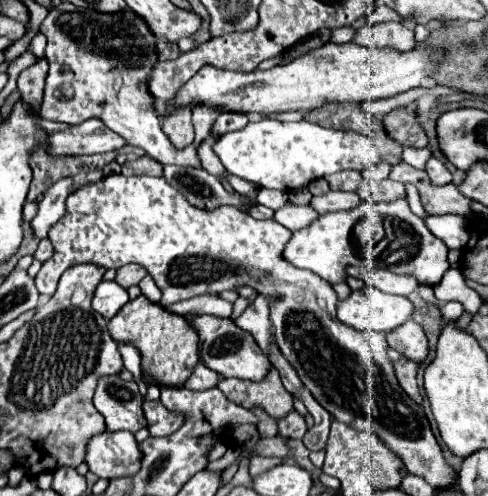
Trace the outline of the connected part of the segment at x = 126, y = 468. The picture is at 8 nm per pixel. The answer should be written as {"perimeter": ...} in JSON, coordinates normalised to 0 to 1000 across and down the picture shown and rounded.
{"perimeter":[[[213,871],[184,887],[176,931],[201,964],[275,960],[291,944],[287,895],[270,871]]]}

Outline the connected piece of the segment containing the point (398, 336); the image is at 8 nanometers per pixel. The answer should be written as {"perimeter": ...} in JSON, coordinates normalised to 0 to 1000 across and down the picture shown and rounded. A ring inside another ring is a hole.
{"perimeter":[[[836,645],[836,653],[824,653],[807,669],[799,669],[791,681],[795,681],[799,702],[816,706],[820,714],[828,714],[840,726],[865,730],[877,718],[873,673],[848,645]]]}

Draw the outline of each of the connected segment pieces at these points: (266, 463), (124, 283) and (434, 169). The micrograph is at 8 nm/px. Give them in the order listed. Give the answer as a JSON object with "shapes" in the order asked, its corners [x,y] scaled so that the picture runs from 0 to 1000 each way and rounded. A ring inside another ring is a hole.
{"shapes":[[[[520,919],[520,923],[512,927],[512,940],[508,940],[508,948],[512,948],[512,960],[516,960],[516,964],[525,964],[525,960],[533,960],[537,952],[545,952],[545,948],[553,948],[553,944],[561,944],[566,935],[574,935],[578,931],[582,931],[578,923]]],[[[262,532],[262,536],[250,536],[238,552],[238,569],[250,577],[250,581],[266,581],[275,573],[283,573],[291,560],[299,556],[295,540],[279,536],[279,532]]],[[[881,315],[881,323],[873,327],[873,347],[877,347],[877,355],[881,355],[881,363],[889,371],[918,371],[918,367],[926,367],[922,343],[910,335],[910,327],[902,327],[889,315]]]]}

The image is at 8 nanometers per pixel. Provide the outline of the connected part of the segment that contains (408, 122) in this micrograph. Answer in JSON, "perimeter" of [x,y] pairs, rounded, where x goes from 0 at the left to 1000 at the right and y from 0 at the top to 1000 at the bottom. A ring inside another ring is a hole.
{"perimeter":[[[820,214],[820,218],[807,218],[803,226],[795,226],[787,234],[783,250],[787,250],[791,266],[820,290],[836,290],[836,294],[852,294],[852,298],[865,298],[877,290],[877,274],[857,246],[857,230],[848,222],[836,222],[832,214]]]}

